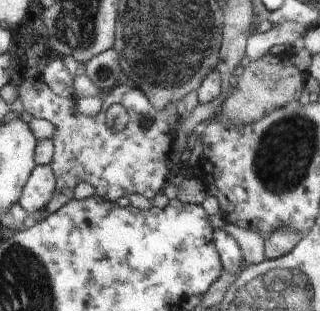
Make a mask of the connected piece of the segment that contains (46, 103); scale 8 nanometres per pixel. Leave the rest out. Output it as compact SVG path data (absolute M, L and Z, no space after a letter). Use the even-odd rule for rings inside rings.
M41 73L23 81L18 91L19 98L23 102L24 111L32 115L33 118L43 118L50 121L55 128L55 135L52 139L54 142L54 154L50 163L56 176L55 195L53 195L52 200L44 209L39 211L37 216L31 216L28 225L37 218L55 213L60 207L68 203L70 199L73 199L72 192L81 181L89 182L95 187L95 194L110 202L117 201L119 197L128 197L132 193L139 193L139 195L152 200L163 189L167 171L170 171L165 163L167 163L167 157L171 153L171 141L173 141L169 137L171 123L177 121L175 104L169 104L168 108L158 110L139 88L135 86L130 87L125 84L115 85L111 90L102 93L101 111L93 117L87 117L78 111L76 98L64 98L54 94ZM111 104L122 105L128 113L127 125L119 133L110 133L105 125L106 111Z

